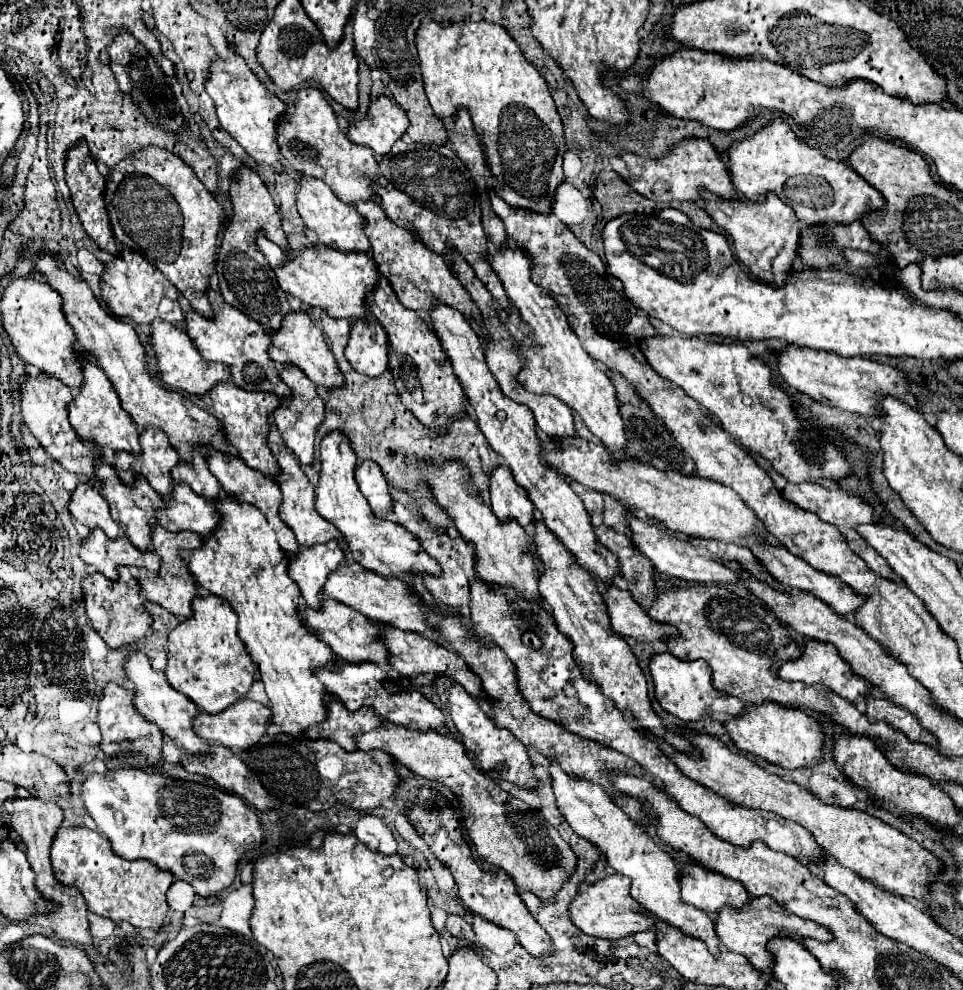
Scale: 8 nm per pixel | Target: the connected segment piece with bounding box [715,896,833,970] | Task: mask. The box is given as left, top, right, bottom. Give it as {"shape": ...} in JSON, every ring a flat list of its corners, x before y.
{"shape":[[771,896,753,900,751,904,747,904,747,908,743,908,743,912,719,912,719,916,715,920,715,928,717,928,717,936,719,936,721,944,731,952,743,954,747,960,751,960,751,964,757,970,773,966,773,954,767,950,767,944,773,938,787,938,787,936,795,934,797,938,815,938,819,942,833,940,833,934,827,928,823,928,821,924,815,924,811,920,803,920,803,918,795,916,793,912,787,912]]}

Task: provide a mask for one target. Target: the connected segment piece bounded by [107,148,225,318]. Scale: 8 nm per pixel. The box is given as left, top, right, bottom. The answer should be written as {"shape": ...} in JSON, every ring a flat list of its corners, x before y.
{"shape":[[145,148,143,152,135,152,135,156,119,162,113,170,111,170,111,178,107,180,107,184,123,184,123,180,143,180,143,176,147,176,147,180,155,180,155,184,159,184,159,188,163,188,165,196,169,196,177,206,177,214,175,218,179,220,177,222,177,230,179,230,179,258,173,264,167,264,165,262,157,262,156,267,166,277,169,277,169,281,177,286,177,290,189,300,191,308,195,312,199,312,201,316,207,316,211,318,213,314,213,308,209,304,209,298,207,298,207,292,209,292,209,278,215,270,215,254,217,254,217,236,225,224,225,212,223,208,219,206,219,202,213,198,213,194,201,184,201,180,191,172,191,168,187,168,187,164,183,164,183,160,179,160,179,156,175,156,173,152,167,152,167,150,161,150,161,148]]}

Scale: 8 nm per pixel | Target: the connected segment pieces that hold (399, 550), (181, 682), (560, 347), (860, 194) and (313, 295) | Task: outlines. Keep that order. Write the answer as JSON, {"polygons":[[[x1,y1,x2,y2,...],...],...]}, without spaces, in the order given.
{"polygons":[[[331,432,331,436,325,436,321,442,321,476,317,486,317,512,327,518,333,526,339,528,343,534,351,556,357,564,363,564,363,568,377,572,379,576,391,578,391,576,407,576,407,574,431,574,439,576,441,566,431,558,419,544,419,540,405,530,401,524,395,524,391,520,381,520,371,512,369,502,359,492,359,486,355,482,355,454,351,452,351,446,347,444,345,436,339,436,339,432]],[[197,596,193,600,193,616,169,634,167,648,169,662,165,676,169,684,191,698,203,712,217,714,245,698,255,680,257,664,237,636,237,616,219,596]],[[503,248,489,256,489,264,503,280,509,300,517,306,521,318,533,328,533,336,523,338,519,350,525,356,525,366,521,380,535,394,551,394,569,408,573,408,585,422,585,426,607,446,613,460,619,462,627,456,627,436,623,428,623,418,619,414,619,400,615,386,611,384,605,370,581,348,581,342,573,328,567,324,563,310,531,280,531,262,523,250]],[[781,118,773,120,749,140,735,142,729,150,729,162,729,172,737,192,751,202,763,202,769,192,775,192,807,226,851,224,885,206,885,198,853,168,845,162,829,160,819,150,809,148,805,142,795,138]],[[263,234,257,238,259,250,267,256,271,268,277,274,279,286,297,296,303,304,317,306,325,310,331,318,351,318,351,320,361,320,369,318,369,312,365,308,367,296,375,290,379,284,381,272,371,256,367,252,339,252,333,248,307,248,299,254,283,252,277,244,269,242]]]}

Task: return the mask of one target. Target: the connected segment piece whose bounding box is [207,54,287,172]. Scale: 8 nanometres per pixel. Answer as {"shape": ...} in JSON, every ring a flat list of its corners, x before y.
{"shape":[[231,54,227,60,221,58,213,60,207,80,207,94,215,102,221,126,245,148,245,152,257,164,267,164,275,172,283,172,285,168,281,162,277,128,281,118,287,114,287,106,263,84,259,84,257,76,247,68,247,64,237,54]]}

